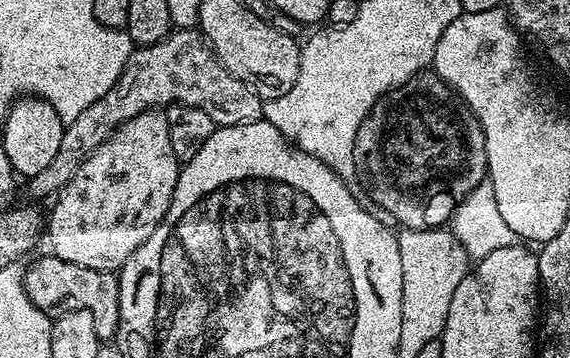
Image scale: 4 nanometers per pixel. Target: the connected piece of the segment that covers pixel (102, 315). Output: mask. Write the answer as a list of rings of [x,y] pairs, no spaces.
[[[54,256],[39,258],[24,272],[23,286],[29,300],[50,316],[68,314],[70,310],[87,310],[93,316],[100,339],[114,339],[119,333],[119,279],[114,273],[69,264]]]

